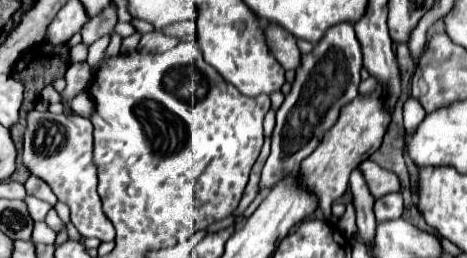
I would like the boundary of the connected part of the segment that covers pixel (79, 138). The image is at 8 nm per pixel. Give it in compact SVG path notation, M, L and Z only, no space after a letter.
M30 111L28 125L24 135L24 153L22 161L30 169L32 175L44 179L58 201L64 201L70 207L70 217L74 227L82 237L96 237L100 241L114 241L114 231L110 227L108 217L102 211L100 195L96 191L96 165L92 163L92 123L86 117L76 113L64 113L64 137L60 137L60 149L52 153L52 113Z

